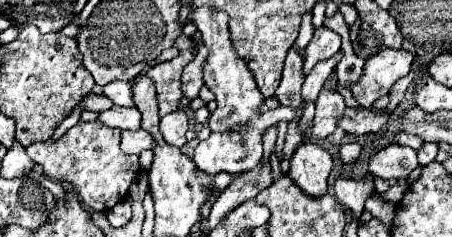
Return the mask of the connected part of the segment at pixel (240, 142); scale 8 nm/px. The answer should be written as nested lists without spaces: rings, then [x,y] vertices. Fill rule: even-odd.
[[[278,106],[274,110],[268,110],[264,112],[262,116],[256,116],[256,118],[250,118],[248,120],[248,130],[246,134],[240,134],[236,130],[230,130],[230,132],[212,132],[208,136],[208,140],[200,142],[194,150],[194,164],[206,172],[206,174],[220,174],[220,172],[228,172],[228,174],[240,174],[240,172],[246,172],[248,168],[254,168],[260,160],[262,160],[262,154],[264,154],[264,148],[262,148],[262,134],[272,126],[272,124],[278,124],[278,122],[288,122],[292,120],[294,116],[294,108],[286,108],[286,106]]]

